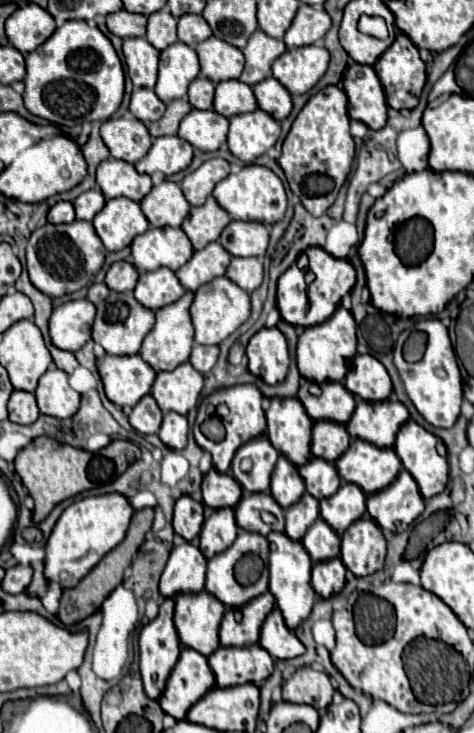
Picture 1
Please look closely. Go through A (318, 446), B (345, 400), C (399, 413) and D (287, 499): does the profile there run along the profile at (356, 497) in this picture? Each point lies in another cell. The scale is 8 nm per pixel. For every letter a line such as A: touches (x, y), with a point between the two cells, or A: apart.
A: apart
B: apart
C: apart
D: apart

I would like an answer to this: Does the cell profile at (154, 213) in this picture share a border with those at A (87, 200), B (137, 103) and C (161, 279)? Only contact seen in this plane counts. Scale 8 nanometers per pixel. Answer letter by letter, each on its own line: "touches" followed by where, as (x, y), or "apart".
A: apart
B: apart
C: apart

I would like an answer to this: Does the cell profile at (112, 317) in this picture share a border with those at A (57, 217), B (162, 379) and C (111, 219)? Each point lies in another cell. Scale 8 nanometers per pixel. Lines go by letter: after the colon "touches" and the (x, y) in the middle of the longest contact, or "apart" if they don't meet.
A: apart
B: apart
C: apart

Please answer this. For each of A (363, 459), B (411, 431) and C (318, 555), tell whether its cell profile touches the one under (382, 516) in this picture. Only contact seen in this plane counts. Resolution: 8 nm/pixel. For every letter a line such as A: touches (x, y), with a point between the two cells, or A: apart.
A: touches (388, 485)
B: touches (415, 481)
C: apart

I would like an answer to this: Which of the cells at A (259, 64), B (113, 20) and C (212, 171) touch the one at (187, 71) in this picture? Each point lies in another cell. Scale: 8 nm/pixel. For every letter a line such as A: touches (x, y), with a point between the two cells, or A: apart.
A: apart
B: apart
C: apart

